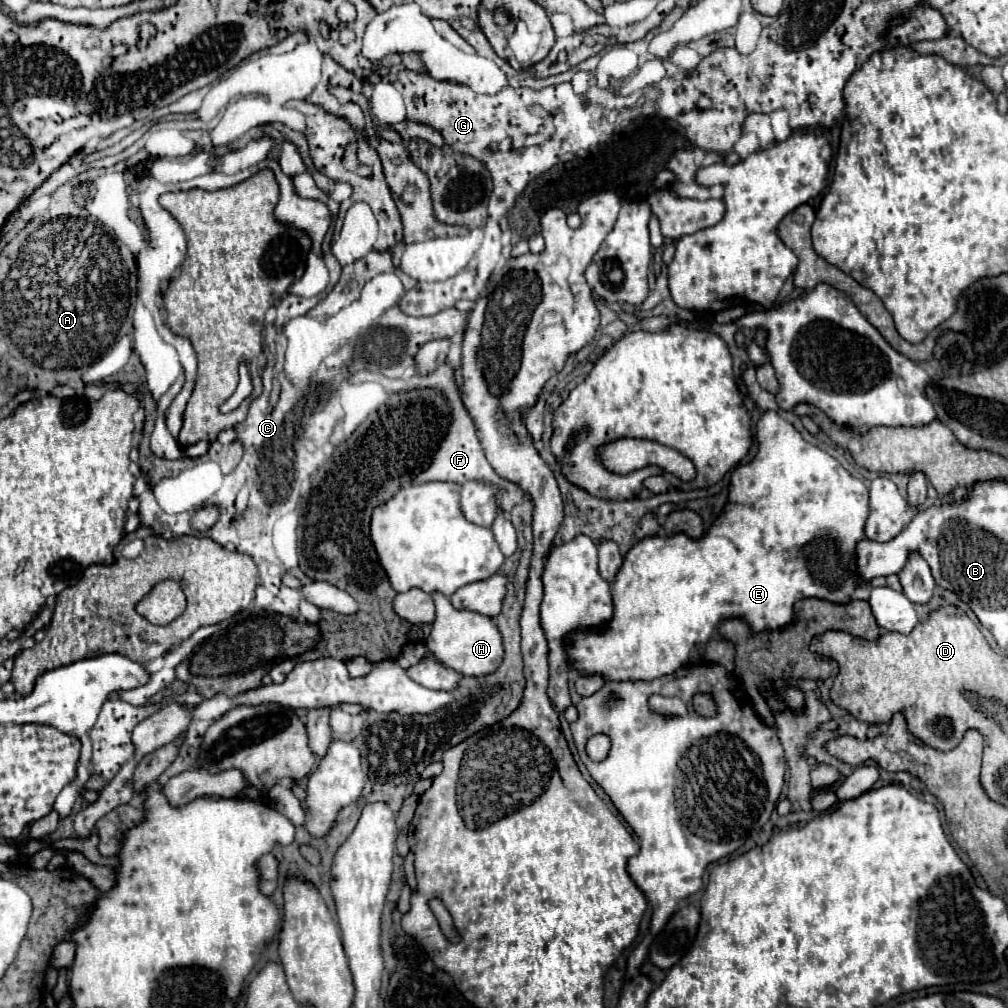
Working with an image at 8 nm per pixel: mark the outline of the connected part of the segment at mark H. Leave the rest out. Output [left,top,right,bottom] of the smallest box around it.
[427,591,503,677]

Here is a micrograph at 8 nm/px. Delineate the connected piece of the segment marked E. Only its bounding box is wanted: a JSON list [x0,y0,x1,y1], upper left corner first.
[565,411,869,681]

